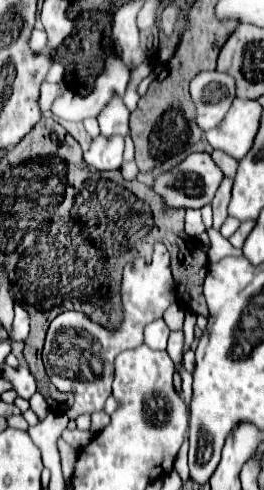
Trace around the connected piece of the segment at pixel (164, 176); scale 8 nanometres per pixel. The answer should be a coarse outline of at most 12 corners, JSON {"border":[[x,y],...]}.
{"border":[[191,153],[153,185],[169,207],[213,201],[223,171]]}

